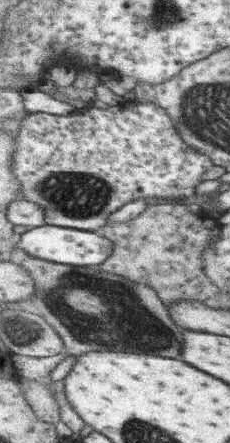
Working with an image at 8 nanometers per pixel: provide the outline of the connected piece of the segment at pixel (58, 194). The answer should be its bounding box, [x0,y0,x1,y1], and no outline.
[16,102,214,232]

